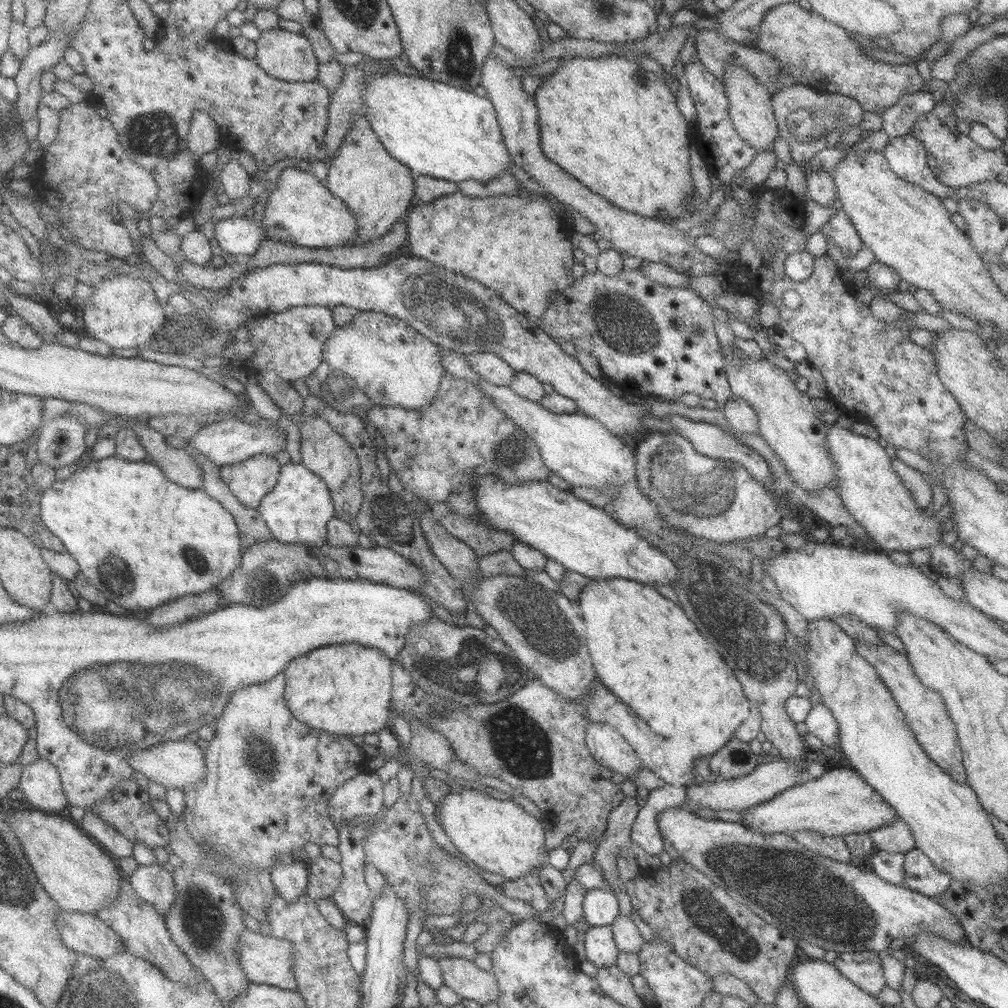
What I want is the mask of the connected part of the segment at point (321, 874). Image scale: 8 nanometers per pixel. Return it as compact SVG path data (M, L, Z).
M320 856L314 861L307 860L309 881L307 894L314 898L331 898L337 886L343 882L343 868L339 862Z

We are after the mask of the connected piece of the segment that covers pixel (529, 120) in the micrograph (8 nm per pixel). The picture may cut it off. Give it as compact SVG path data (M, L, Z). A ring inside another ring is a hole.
M492 55L482 65L481 85L487 90L487 97L497 113L503 141L511 159L543 186L548 196L556 197L560 203L574 208L592 222L602 240L611 242L612 249L626 252L628 256L644 261L667 264L674 270L692 277L714 275L719 268L720 259L703 254L694 246L694 238L686 231L664 225L660 219L644 217L610 204L603 196L592 192L561 166L546 158L541 149L538 107L534 97L524 91L521 79L511 66Z

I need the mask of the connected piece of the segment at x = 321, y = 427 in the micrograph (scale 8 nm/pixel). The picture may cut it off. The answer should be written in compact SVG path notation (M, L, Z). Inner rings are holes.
M303 413L301 417L304 422L300 428L302 444L300 463L308 467L314 474L320 475L328 484L336 507L336 517L346 523L352 523L357 519L363 505L361 466L357 451L353 450L349 441L339 431L335 431L325 418L307 416Z

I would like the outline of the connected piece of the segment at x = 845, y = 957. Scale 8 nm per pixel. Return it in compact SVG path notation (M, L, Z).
M874 951L838 954L833 966L860 990L874 997L886 986L882 960Z

